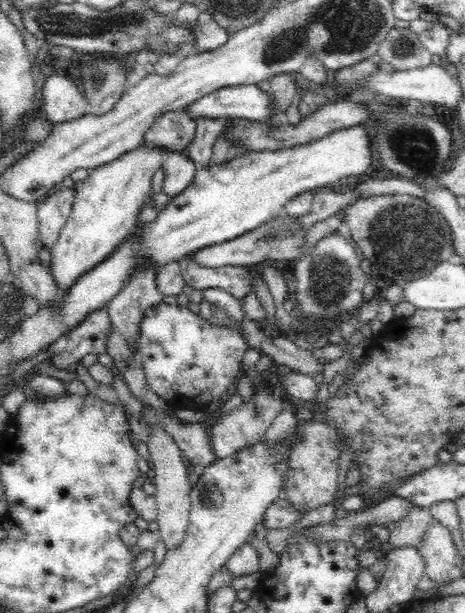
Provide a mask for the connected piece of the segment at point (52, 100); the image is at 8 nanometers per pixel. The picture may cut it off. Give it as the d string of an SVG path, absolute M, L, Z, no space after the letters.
M48 75L43 83L42 95L42 107L54 124L72 121L90 113L89 103L82 91L66 76Z

